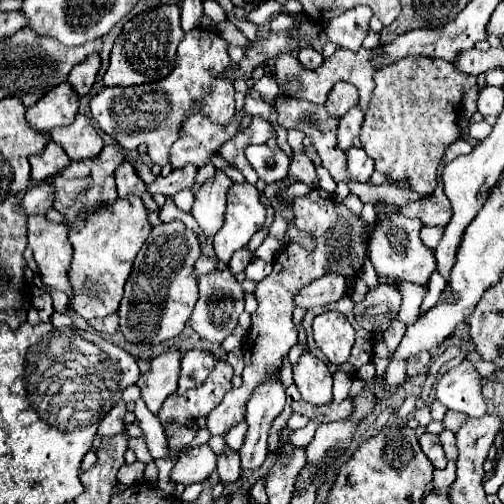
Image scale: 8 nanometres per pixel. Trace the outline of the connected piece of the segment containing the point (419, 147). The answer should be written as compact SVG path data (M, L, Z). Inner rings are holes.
M408 56L378 70L374 82L376 88L360 132L362 148L374 160L378 172L430 196L436 188L436 172L446 148L460 138L460 104L464 92L476 86L476 78L460 72L448 60Z

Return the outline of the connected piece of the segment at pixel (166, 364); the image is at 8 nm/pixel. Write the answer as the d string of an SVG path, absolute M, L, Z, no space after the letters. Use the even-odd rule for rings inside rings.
M168 348L166 352L152 358L150 372L140 376L138 388L142 390L142 400L146 402L150 412L156 414L162 402L176 392L180 376L180 358L182 352L178 348Z

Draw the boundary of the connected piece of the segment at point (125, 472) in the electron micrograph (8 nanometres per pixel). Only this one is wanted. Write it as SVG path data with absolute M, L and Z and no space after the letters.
M138 460L134 464L124 464L116 476L120 486L132 486L132 484L140 482L144 478L144 468L146 468L146 464L142 464Z

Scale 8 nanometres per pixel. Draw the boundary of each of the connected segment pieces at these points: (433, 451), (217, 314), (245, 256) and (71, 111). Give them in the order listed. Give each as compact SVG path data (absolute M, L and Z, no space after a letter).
M422 434L420 436L420 446L422 446L422 450L424 450L424 454L430 458L430 462L432 462L432 466L434 468L444 468L446 466L446 456L444 456L444 450L442 450L442 446L440 446L440 440L438 440L438 434Z
M230 268L214 270L200 276L200 298L190 316L190 326L208 342L222 342L238 324L238 316L244 312L244 288L234 278Z
M244 246L244 248L240 248L240 250L230 258L228 266L232 268L232 272L234 272L234 274L244 272L244 268L246 268L246 266L248 266L248 262L250 262L250 258L252 258L252 252Z
M62 82L56 90L50 90L40 102L26 110L26 120L36 132L50 132L56 126L68 126L78 112L78 100L80 98L76 98L70 84Z

